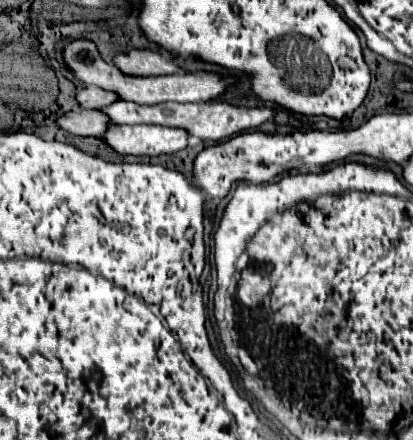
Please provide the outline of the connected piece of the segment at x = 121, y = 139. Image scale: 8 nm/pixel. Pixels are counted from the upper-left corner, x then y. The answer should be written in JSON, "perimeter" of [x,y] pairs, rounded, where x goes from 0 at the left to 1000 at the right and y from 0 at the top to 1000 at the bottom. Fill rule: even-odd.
{"perimeter":[[[278,286],[264,291],[249,318],[288,350],[317,355],[385,355],[419,350],[453,336],[458,300],[409,286]]]}

